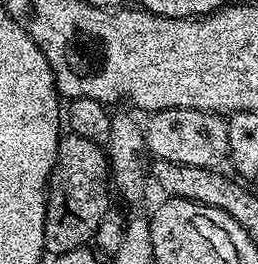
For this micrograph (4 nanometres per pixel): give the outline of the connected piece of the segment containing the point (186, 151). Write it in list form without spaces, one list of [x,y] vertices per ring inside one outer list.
[[[169,107],[153,112],[147,119],[150,120],[144,123],[146,149],[154,159],[213,168],[227,162],[230,153],[228,125],[219,112]]]

